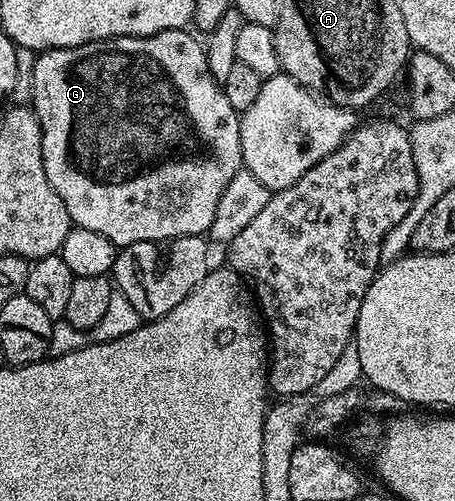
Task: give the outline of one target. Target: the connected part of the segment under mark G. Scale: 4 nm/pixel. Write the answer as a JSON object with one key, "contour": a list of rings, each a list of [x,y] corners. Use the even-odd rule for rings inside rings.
{"contour":[[[183,28],[166,30],[153,36],[119,36],[109,40],[95,40],[73,48],[46,48],[37,55],[33,64],[33,92],[31,107],[36,113],[42,130],[42,166],[46,166],[46,178],[50,186],[62,198],[73,225],[102,234],[110,238],[117,249],[134,242],[154,240],[167,242],[177,236],[204,236],[214,222],[214,210],[218,210],[218,198],[226,190],[226,182],[241,171],[242,144],[240,138],[240,117],[230,106],[221,85],[210,74],[208,54],[203,43],[195,40],[191,31]]]}

